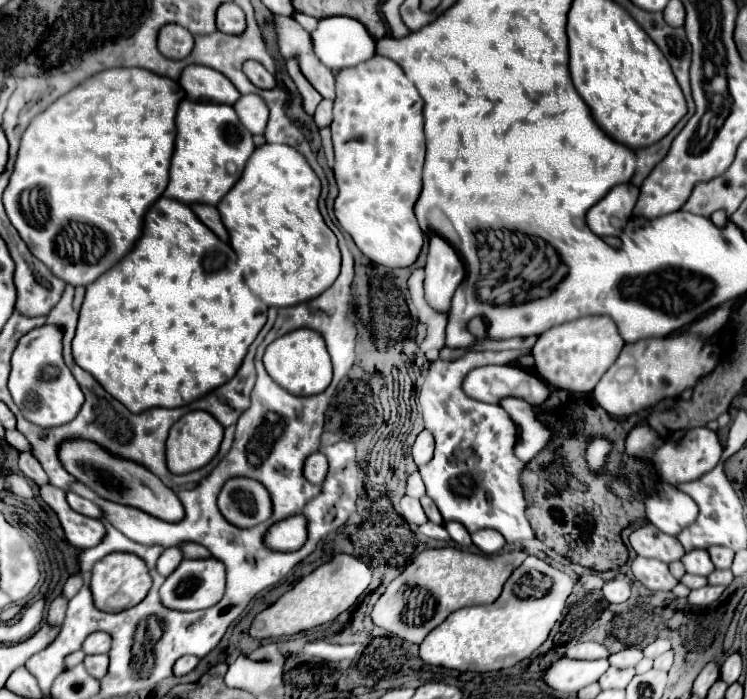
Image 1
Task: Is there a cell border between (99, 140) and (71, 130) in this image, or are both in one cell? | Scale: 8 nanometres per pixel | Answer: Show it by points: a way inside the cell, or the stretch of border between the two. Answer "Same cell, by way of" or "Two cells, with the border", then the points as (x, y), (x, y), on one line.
Same cell, by way of (85, 138)

